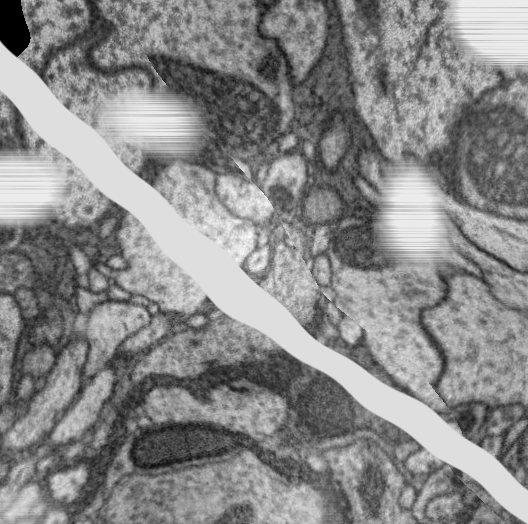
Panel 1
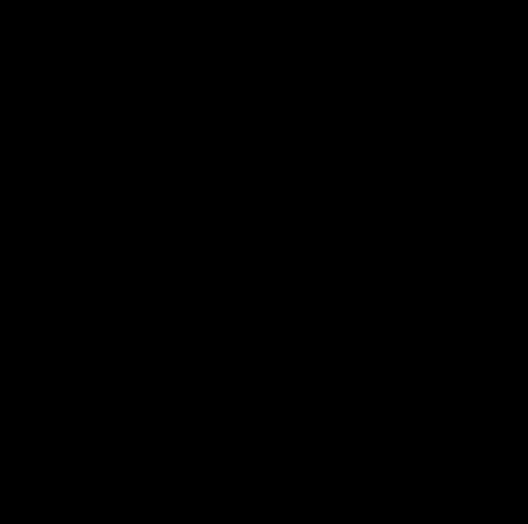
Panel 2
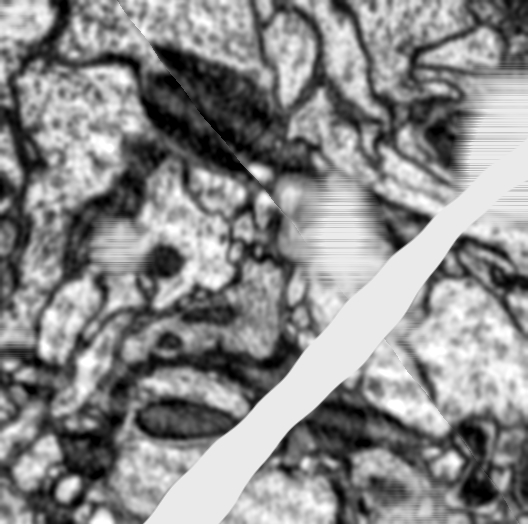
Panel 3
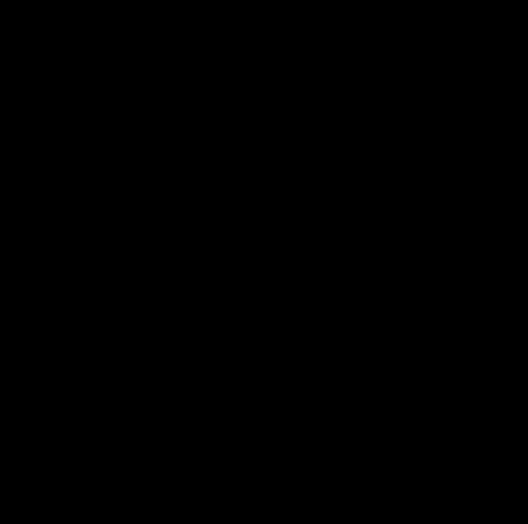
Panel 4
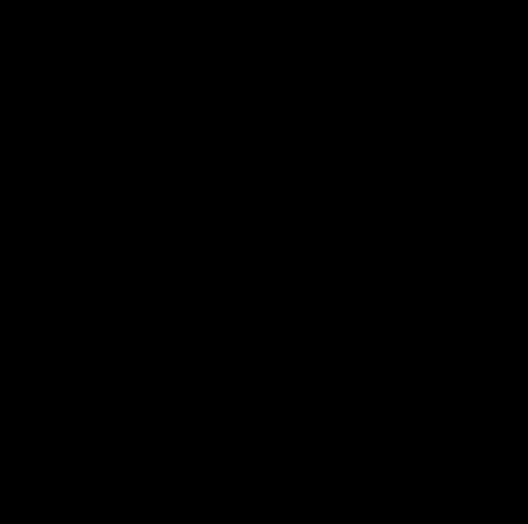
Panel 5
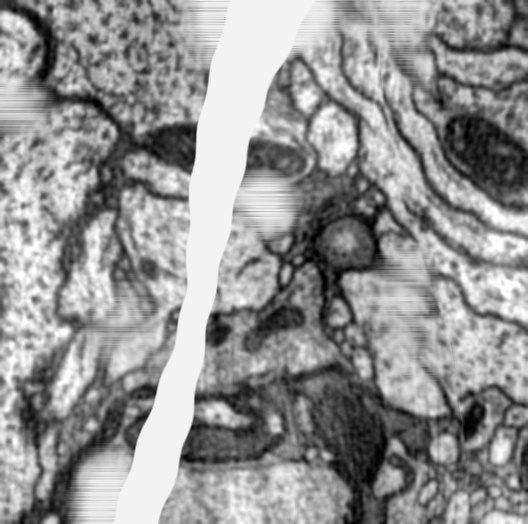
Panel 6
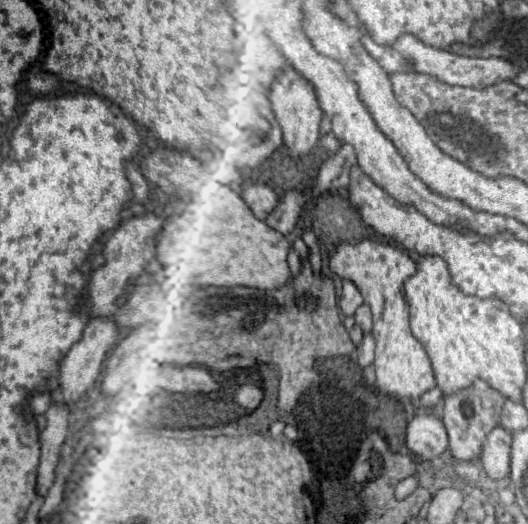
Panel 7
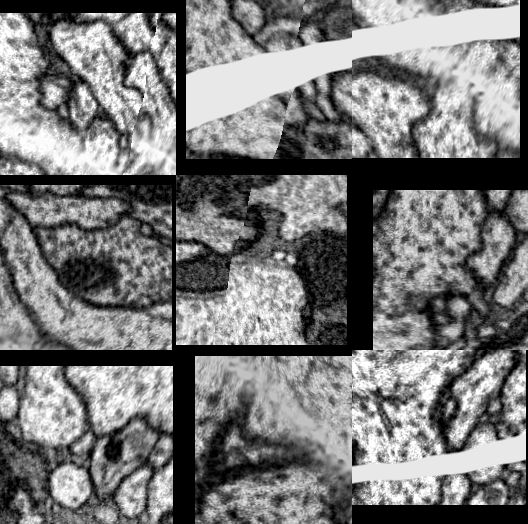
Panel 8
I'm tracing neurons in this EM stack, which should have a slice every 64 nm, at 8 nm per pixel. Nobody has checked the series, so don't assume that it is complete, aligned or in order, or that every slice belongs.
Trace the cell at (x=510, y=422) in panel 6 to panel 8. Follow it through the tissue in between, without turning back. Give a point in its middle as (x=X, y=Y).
(x=163, y=451)

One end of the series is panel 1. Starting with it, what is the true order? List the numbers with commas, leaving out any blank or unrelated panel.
1, 3, 6, 7, 8

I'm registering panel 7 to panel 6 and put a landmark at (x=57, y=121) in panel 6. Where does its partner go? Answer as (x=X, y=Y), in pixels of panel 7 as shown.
(x=70, y=110)

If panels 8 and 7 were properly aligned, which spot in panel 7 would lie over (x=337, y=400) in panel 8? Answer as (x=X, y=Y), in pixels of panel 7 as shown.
(x=158, y=48)

